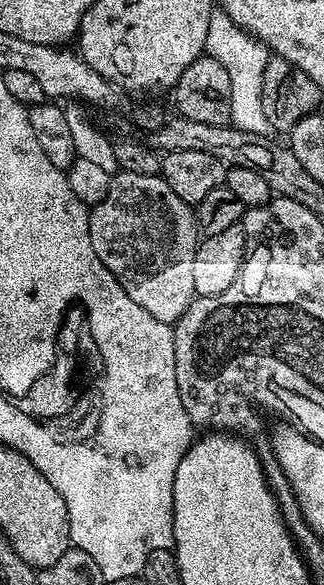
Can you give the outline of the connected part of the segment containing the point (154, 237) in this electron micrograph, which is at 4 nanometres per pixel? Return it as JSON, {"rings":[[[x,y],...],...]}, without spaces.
{"rings":[[[119,170],[112,175],[109,194],[101,202],[90,209],[89,238],[93,242],[93,250],[97,258],[101,258],[108,270],[117,278],[117,282],[157,322],[174,325],[189,310],[196,294],[193,290],[193,258],[199,249],[201,233],[197,212],[192,205],[186,204],[177,194],[173,194],[173,186],[163,179],[162,175],[133,174]]]}

